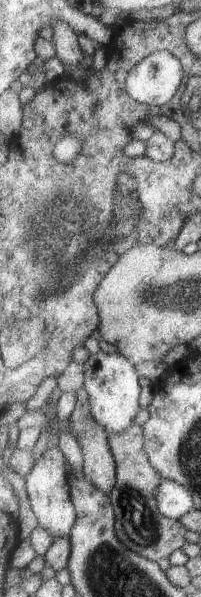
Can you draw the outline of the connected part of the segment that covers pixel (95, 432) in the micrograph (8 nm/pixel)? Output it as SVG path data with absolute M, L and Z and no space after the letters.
M81 388L76 396L78 397L77 407L70 419L70 432L79 440L84 455L84 475L90 482L93 482L100 490L107 495L114 490L116 484L116 461L110 448L110 440L106 428L94 418L90 406L90 395Z

